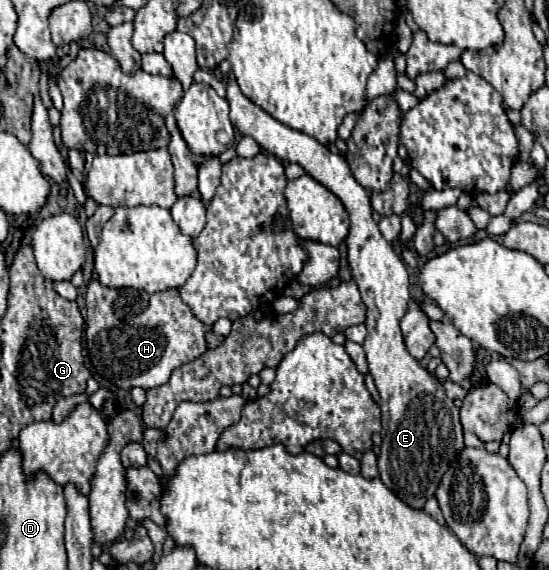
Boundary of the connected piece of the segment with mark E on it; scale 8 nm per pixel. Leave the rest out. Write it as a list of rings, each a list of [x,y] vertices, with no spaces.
[[[223,74],[221,82],[227,88],[227,102],[231,106],[229,116],[233,126],[243,136],[251,136],[263,150],[277,156],[281,162],[299,164],[309,176],[331,190],[343,202],[349,214],[351,228],[345,240],[347,260],[367,306],[365,326],[369,334],[363,342],[363,348],[367,354],[369,372],[373,374],[377,392],[381,396],[383,444],[379,454],[379,474],[381,482],[397,498],[415,510],[423,510],[423,504],[435,496],[443,474],[455,456],[465,448],[465,444],[463,428],[459,422],[459,408],[455,408],[453,400],[447,398],[443,384],[407,352],[403,342],[399,322],[411,302],[407,268],[395,254],[393,246],[379,232],[377,222],[371,218],[373,208],[369,202],[369,192],[355,180],[347,160],[339,154],[333,154],[315,138],[277,122],[273,116],[245,98],[229,74]]]

